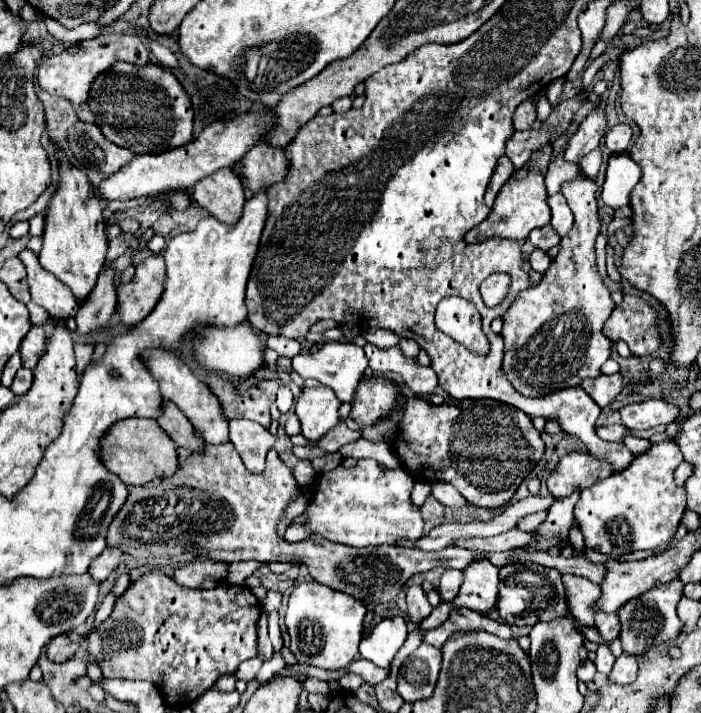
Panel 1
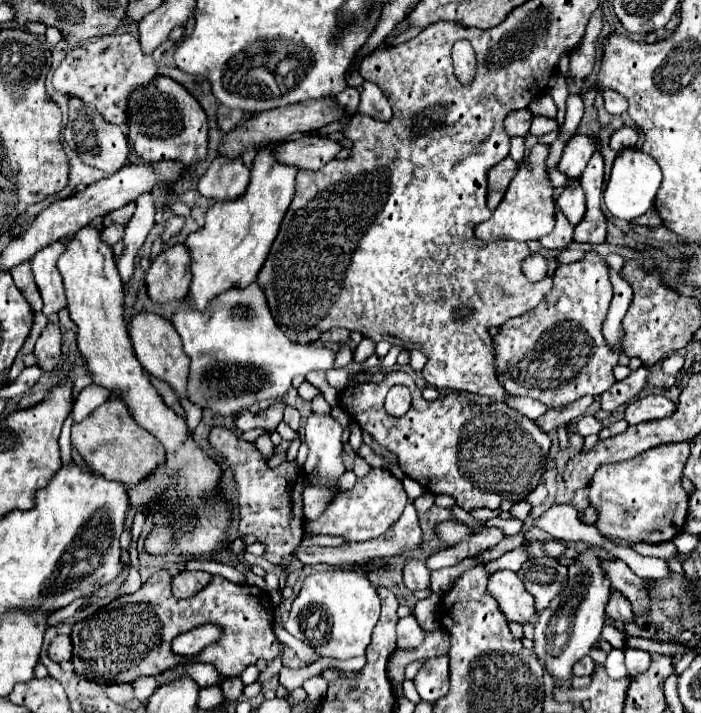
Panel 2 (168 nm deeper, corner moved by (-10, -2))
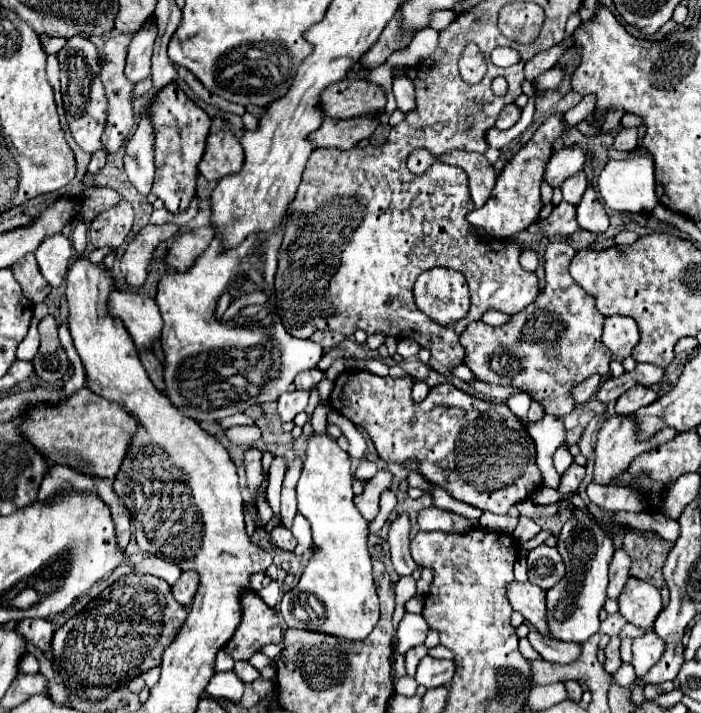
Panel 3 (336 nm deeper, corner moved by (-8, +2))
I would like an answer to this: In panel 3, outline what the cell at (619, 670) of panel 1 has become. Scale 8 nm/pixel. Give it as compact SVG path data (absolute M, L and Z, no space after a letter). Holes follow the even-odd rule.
M650 630L644 636L640 636L640 638L634 640L632 652L634 652L632 666L636 670L636 676L644 678L648 674L648 670L660 660L660 656L664 652L664 640L660 640L656 636L656 632Z

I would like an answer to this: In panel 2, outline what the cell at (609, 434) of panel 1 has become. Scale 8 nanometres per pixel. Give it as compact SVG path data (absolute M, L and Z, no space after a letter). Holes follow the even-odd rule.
M584 416L584 418L580 418L576 424L570 424L568 428L570 428L570 432L576 432L576 434L580 434L580 436L600 434L600 432L604 430L602 422L600 422L598 418L594 418L594 416Z

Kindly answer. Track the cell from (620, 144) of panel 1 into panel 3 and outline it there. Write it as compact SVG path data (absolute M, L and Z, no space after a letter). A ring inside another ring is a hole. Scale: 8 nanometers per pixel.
M620 128L618 134L614 136L614 148L632 152L638 148L638 132L634 128Z

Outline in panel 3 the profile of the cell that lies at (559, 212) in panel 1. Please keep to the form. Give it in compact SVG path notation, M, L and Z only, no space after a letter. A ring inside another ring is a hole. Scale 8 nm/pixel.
M576 172L576 176L568 178L564 184L562 184L562 194L564 194L564 200L570 202L570 204L578 204L584 190L588 188L588 178L584 172Z

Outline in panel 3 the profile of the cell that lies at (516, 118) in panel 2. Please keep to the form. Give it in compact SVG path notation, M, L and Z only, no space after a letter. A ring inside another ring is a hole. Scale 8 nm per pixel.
M506 104L502 108L502 112L500 112L500 116L498 116L494 126L498 130L508 130L508 128L512 128L518 122L518 118L520 118L520 108L516 104Z

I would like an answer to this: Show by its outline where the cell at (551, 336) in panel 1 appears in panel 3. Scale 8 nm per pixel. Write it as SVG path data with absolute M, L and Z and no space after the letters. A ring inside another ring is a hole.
M550 242L546 246L544 254L544 270L546 270L546 284L544 290L538 294L538 298L528 304L522 312L514 314L510 322L504 326L488 326L482 320L468 324L468 328L460 336L460 344L464 344L464 364L470 368L470 372L488 384L500 384L500 386L516 386L522 390L528 390L534 400L540 400L544 404L544 412L554 416L566 416L574 410L574 398L570 394L570 388L580 384L582 380L590 378L592 374L606 376L610 374L610 360L612 354L608 348L604 348L600 336L602 336L602 324L604 316L598 312L594 304L594 296L584 292L580 284L576 284L568 272L568 266L574 258L574 248L563 242ZM492 356L498 358L498 366L490 366Z

